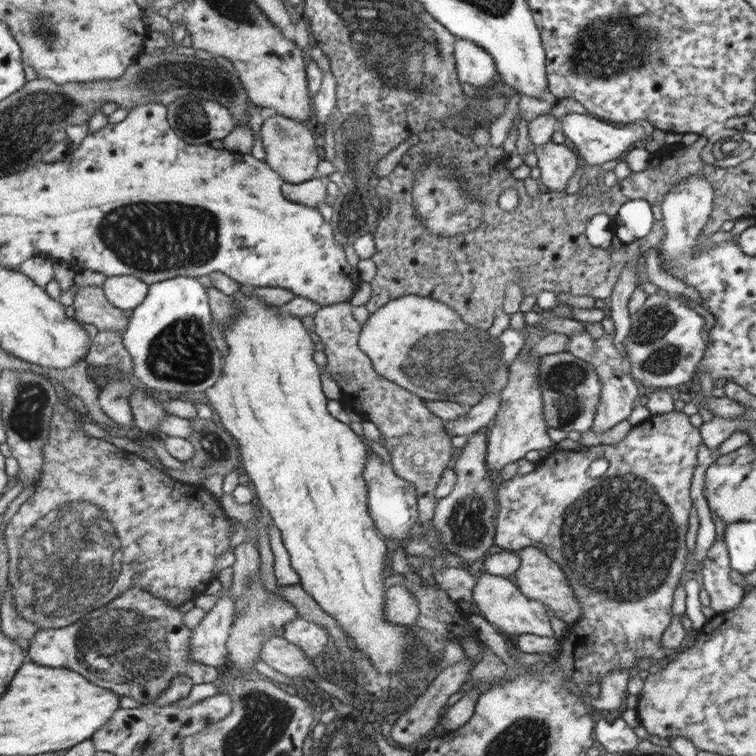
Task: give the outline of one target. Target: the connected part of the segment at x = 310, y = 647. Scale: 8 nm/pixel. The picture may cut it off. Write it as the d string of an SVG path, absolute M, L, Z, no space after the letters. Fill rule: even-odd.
M300 616L286 626L283 636L299 646L308 657L316 659L317 654L327 644L325 629L321 628L319 624L302 619Z

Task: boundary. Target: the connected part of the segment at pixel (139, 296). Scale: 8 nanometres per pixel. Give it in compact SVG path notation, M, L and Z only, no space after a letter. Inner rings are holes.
M135 275L108 276L103 286L107 298L121 310L136 309L148 295L149 287Z

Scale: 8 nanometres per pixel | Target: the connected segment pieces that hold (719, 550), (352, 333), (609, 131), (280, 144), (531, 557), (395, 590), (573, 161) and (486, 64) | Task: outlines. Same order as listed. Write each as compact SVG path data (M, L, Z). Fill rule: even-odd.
M714 541L701 561L702 588L709 596L714 613L734 609L742 602L745 591L729 580L730 561L725 542Z
M326 305L318 310L315 322L315 333L323 343L322 352L326 356L324 371L336 381L340 401L344 402L346 408L377 427L380 445L391 455L390 466L394 473L415 486L418 492L419 525L424 531L438 501L433 491L454 455L453 436L444 429L443 418L435 416L421 398L374 370L370 358L358 343L363 322L355 318L355 310L350 310L348 306Z
M565 114L565 116L561 116L557 122L557 128L562 132L564 138L573 143L576 153L583 158L587 165L602 165L603 162L619 158L625 150L629 150L629 146L633 142L641 140L641 134L643 134L643 132L639 132L641 130L639 122L633 122L631 126L622 124L613 127L595 120L594 116L589 118L589 116L581 116L581 114Z
M270 113L259 135L266 152L265 160L286 179L287 183L299 184L313 179L315 166L319 162L319 152L313 142L313 136L303 124L291 118Z
M525 547L514 551L518 556L519 566L514 572L515 582L518 583L519 590L530 600L535 600L543 606L547 606L555 618L570 624L577 620L582 613L575 599L575 592L571 589L570 583L566 581L565 574L561 567L551 559L544 551L533 547Z
M391 586L387 589L384 617L392 623L407 626L417 618L419 606L412 592L405 586Z
M561 144L539 145L534 149L541 184L551 192L562 192L577 168L577 156Z
M455 40L455 62L458 62L458 77L461 82L467 82L477 91L487 87L496 87L496 66L492 57L479 46L469 40Z

